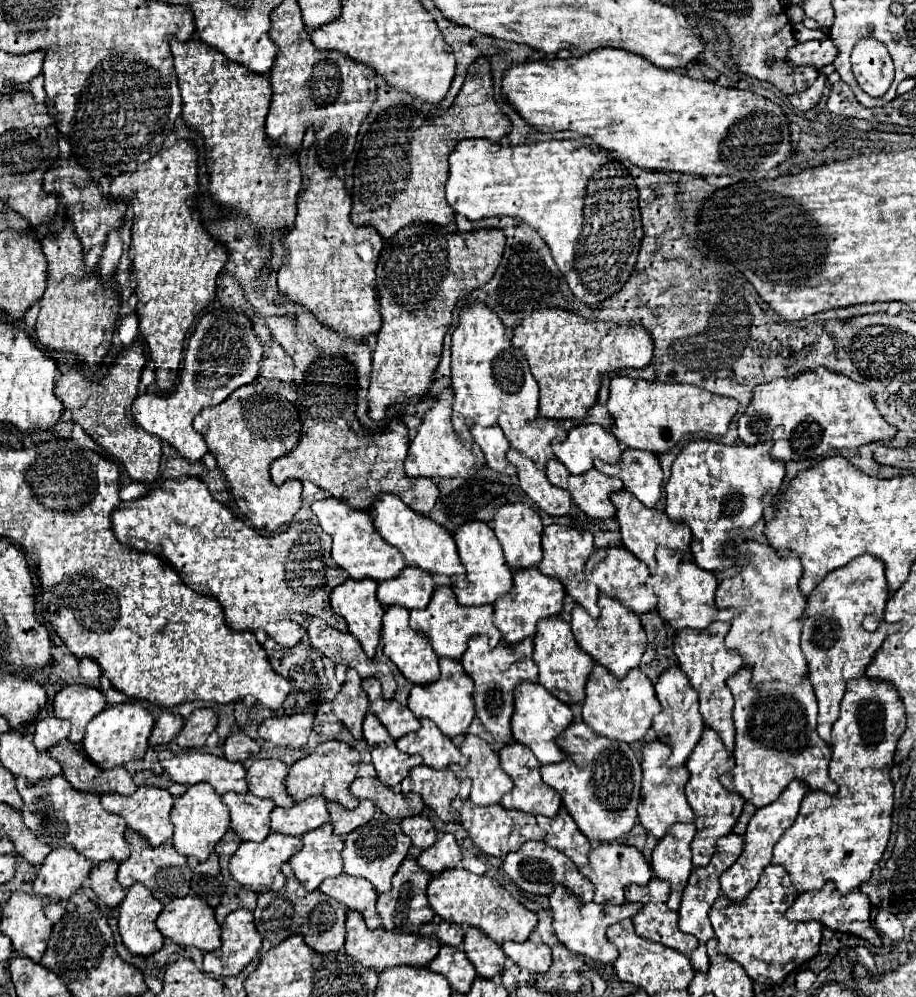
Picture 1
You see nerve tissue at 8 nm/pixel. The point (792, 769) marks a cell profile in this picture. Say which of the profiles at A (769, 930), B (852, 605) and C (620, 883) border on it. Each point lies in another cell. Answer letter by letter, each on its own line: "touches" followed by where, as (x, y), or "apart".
A: apart
B: touches (817, 711)
C: apart

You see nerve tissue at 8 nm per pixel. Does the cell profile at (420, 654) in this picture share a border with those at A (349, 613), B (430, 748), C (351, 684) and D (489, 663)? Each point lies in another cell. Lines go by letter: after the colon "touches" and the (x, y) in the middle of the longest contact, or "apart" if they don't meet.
A: touches (381, 623)
B: apart
C: apart
D: apart

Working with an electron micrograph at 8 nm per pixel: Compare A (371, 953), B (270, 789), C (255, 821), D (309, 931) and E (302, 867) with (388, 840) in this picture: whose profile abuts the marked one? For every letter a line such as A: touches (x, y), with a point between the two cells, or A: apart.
A: apart
B: apart
C: apart
D: apart
E: touches (341, 855)

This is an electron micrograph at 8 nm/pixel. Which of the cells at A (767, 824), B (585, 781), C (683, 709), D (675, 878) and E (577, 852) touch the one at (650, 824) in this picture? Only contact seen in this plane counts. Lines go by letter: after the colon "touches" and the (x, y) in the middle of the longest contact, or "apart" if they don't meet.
A: apart
B: touches (640, 789)
C: touches (670, 755)
D: touches (673, 824)
E: apart

